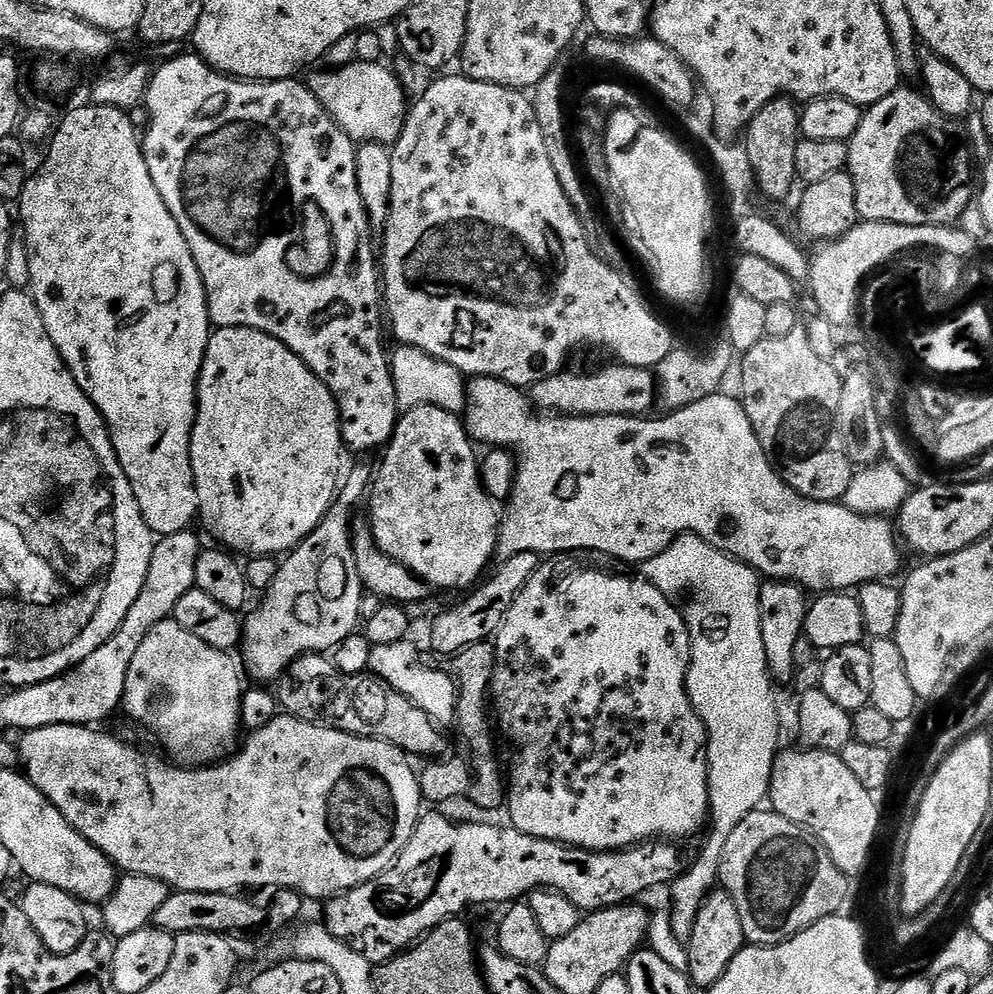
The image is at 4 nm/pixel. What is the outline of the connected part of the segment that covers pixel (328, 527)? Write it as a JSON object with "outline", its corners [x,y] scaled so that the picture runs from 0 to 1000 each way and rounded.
{"outline":[[[354,471],[349,472],[348,478],[345,480],[344,486],[339,494],[337,503],[334,504],[334,508],[330,511],[329,517],[324,521],[324,525],[316,532],[316,534],[311,537],[311,539],[301,547],[300,550],[295,551],[293,555],[289,556],[283,564],[280,577],[277,578],[276,586],[272,588],[270,594],[265,599],[265,604],[260,612],[249,622],[247,621],[245,630],[244,630],[244,639],[243,639],[243,651],[242,658],[246,664],[245,671],[247,675],[249,674],[260,684],[260,686],[269,688],[268,686],[274,684],[274,686],[282,683],[283,680],[289,675],[291,669],[296,665],[301,664],[306,659],[317,659],[317,658],[326,658],[335,655],[348,641],[355,639],[363,628],[363,612],[365,610],[365,598],[367,599],[367,591],[364,586],[364,579],[361,577],[360,565],[356,561],[356,553],[354,552],[354,537],[352,530],[355,528],[356,522],[354,523],[354,514],[359,510],[366,508],[368,506],[369,500],[372,498],[375,485],[377,482],[376,472],[371,471]]]}

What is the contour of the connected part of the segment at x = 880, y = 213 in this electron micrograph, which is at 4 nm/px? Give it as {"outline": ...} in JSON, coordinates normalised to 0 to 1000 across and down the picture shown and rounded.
{"outline":[[[907,87],[888,103],[877,106],[867,116],[864,131],[853,142],[854,168],[860,183],[867,222],[880,224],[910,224],[912,227],[962,226],[975,208],[981,205],[979,165],[981,158],[972,138],[972,126],[956,121],[937,102],[930,92]]]}

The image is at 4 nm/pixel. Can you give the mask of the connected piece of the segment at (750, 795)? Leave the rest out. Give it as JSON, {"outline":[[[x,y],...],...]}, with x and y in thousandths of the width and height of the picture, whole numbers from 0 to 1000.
{"outline":[[[697,536],[687,538],[667,557],[650,563],[647,568],[648,582],[653,584],[667,598],[674,602],[694,598],[693,610],[689,612],[689,621],[697,647],[697,665],[693,671],[693,701],[713,736],[713,815],[717,838],[701,866],[694,868],[682,885],[677,886],[677,926],[669,918],[656,919],[653,927],[652,953],[663,964],[667,964],[679,976],[692,979],[693,952],[690,949],[703,928],[703,915],[722,892],[727,871],[727,855],[735,847],[735,839],[743,835],[747,823],[766,812],[773,805],[773,796],[777,786],[779,767],[785,748],[785,720],[781,717],[781,700],[777,697],[779,685],[773,679],[771,650],[767,650],[767,630],[765,629],[766,580],[759,572],[733,559],[730,555],[715,549],[709,542]]]}

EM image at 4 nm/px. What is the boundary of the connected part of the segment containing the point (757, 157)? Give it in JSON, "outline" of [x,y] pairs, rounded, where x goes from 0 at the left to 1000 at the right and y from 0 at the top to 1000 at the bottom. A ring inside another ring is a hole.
{"outline":[[[785,97],[776,101],[759,115],[753,124],[748,149],[754,155],[755,167],[758,168],[757,180],[760,188],[773,201],[790,201],[798,193],[798,188],[803,188],[802,172],[800,171],[800,158],[804,151],[804,143],[808,140],[806,135],[807,110],[803,102]]]}

